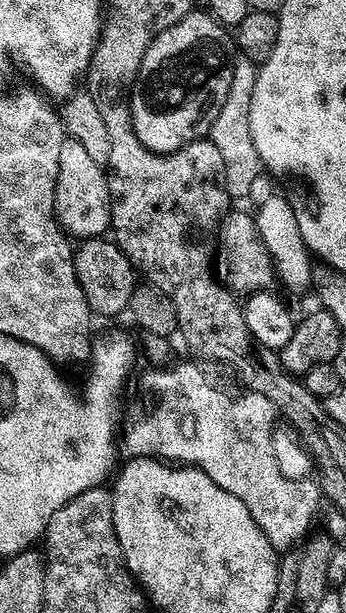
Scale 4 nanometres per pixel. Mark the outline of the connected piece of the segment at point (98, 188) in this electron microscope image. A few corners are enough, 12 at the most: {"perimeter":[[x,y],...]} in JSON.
{"perimeter":[[78,139],[58,155],[56,220],[76,239],[112,224],[105,166]]}

